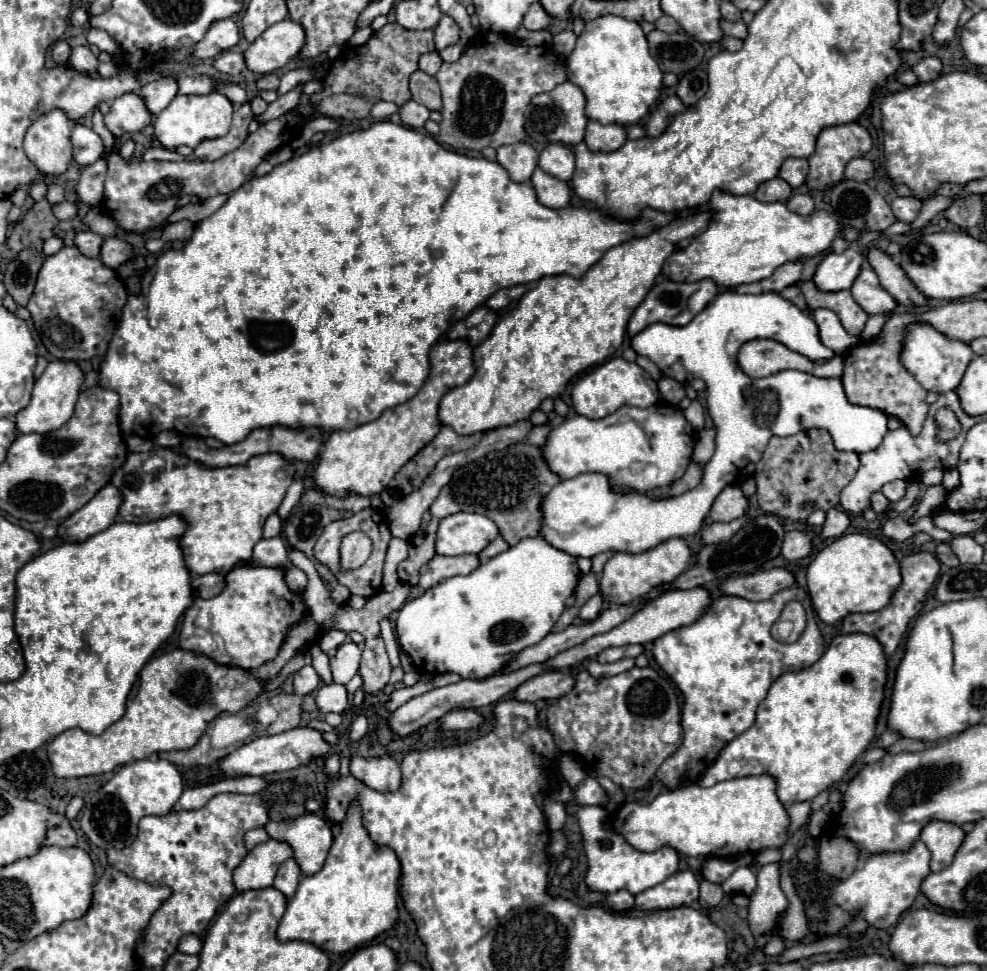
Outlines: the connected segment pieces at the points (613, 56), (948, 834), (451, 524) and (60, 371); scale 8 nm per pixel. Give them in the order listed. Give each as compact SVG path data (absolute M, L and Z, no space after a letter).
M603 15L595 21L587 21L583 33L577 37L575 49L567 57L567 79L583 89L587 119L603 125L639 123L659 99L663 85L663 73L649 55L641 25L617 15Z
M931 821L923 827L919 839L931 851L931 871L941 871L951 865L955 851L963 843L963 837L965 833L961 827L945 821Z
M455 513L439 523L435 551L437 555L479 553L499 535L497 525L477 513Z
M51 361L43 375L35 381L31 403L15 415L17 433L49 433L65 425L75 409L77 395L83 383L83 373L73 361Z

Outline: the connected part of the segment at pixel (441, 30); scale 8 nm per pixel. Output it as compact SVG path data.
M443 15L439 25L435 27L435 47L437 47L437 51L441 51L449 45L455 45L457 41L459 41L459 25L451 17Z

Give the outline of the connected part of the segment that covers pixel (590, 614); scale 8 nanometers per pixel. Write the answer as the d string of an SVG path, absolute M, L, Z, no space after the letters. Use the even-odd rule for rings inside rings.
M593 595L593 597L581 607L579 617L581 617L583 621L595 621L595 619L599 617L601 609L603 609L603 599L601 599L601 595Z

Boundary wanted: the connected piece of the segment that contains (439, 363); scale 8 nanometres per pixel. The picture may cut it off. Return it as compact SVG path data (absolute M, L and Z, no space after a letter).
M439 341L433 345L429 353L431 371L419 393L403 405L397 405L387 417L387 411L371 423L359 425L353 431L333 431L323 445L319 465L313 473L313 485L327 495L335 495L345 499L349 495L371 497L381 493L393 475L419 451L423 449L441 429L441 421L437 417L441 397L457 387L465 385L473 373L473 349L467 341Z

